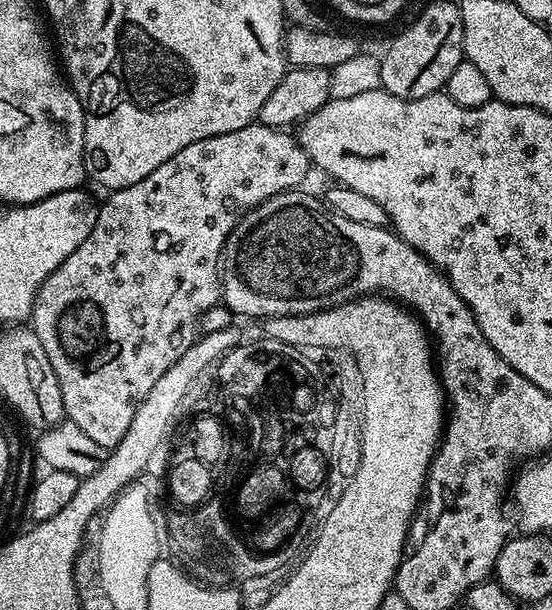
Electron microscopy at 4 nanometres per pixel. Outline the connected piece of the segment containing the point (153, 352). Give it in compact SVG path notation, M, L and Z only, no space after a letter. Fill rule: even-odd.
M250 124L223 136L207 136L207 140L195 140L195 144L187 144L187 148L183 148L183 152L175 152L175 156L171 156L167 164L159 164L159 168L155 168L151 176L143 176L139 184L112 191L108 195L109 199L100 203L95 228L87 236L87 240L83 240L83 244L79 244L79 248L75 248L75 252L71 252L71 256L67 256L67 260L63 260L63 264L59 264L59 268L55 268L55 272L47 276L47 280L43 280L33 297L31 307L31 328L35 336L39 336L39 344L43 344L47 360L51 360L55 376L59 376L59 388L63 392L65 418L68 421L83 428L83 432L87 432L87 436L91 436L95 444L106 448L117 446L119 440L127 436L131 420L135 420L135 412L139 404L145 401L147 392L151 392L151 388L159 384L159 376L163 376L163 372L167 372L167 368L171 368L171 364L175 364L175 360L179 360L179 356L183 356L183 352L187 352L187 348L191 348L193 342L198 341L199 331L202 329L201 317L213 305L221 302L221 252L225 249L225 239L233 231L237 221L247 211L263 204L263 200L284 190L298 189L304 183L301 181L308 176L309 170L311 171L309 153L292 133L276 126Z

